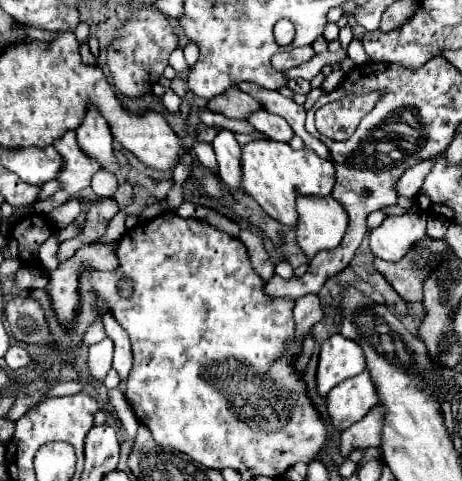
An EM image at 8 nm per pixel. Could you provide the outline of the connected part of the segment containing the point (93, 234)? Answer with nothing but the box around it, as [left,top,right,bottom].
[57,198,117,262]

